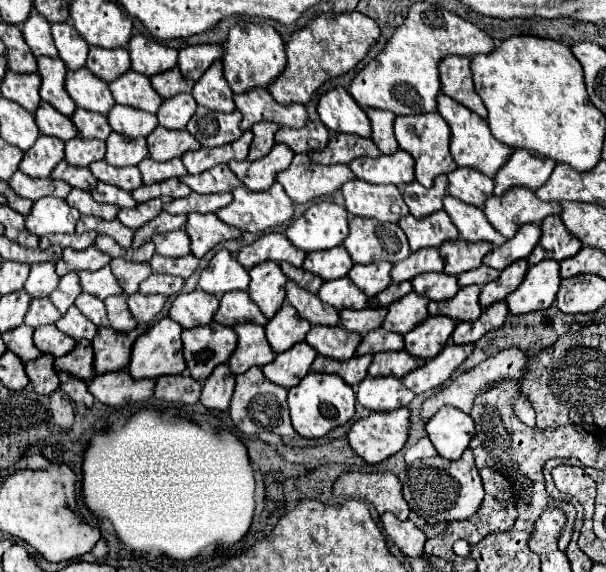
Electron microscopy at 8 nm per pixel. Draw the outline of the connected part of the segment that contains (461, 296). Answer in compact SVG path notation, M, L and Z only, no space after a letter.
M467 286L461 288L453 298L445 302L429 302L429 314L443 314L457 322L463 320L477 320L481 316L479 306L479 286Z

